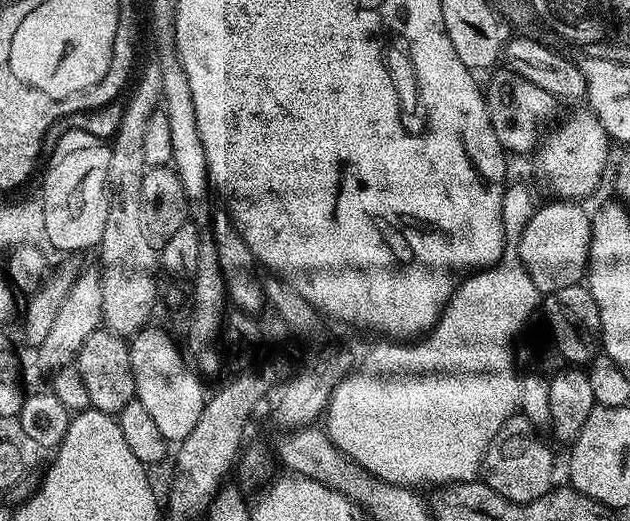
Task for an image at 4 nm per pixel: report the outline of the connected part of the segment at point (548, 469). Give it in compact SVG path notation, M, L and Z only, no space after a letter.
M521 413L510 415L483 454L482 478L501 497L524 503L550 491L555 479L555 455L537 436L537 428Z

